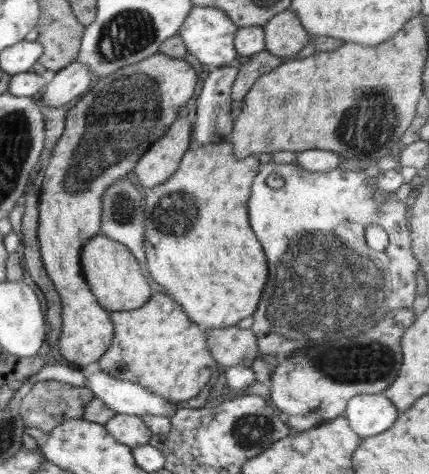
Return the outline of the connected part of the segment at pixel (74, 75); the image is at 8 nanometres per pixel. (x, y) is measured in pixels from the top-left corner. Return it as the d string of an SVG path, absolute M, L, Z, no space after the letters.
M72 62L69 66L56 71L52 81L46 84L43 103L50 108L58 108L76 96L88 91L94 74L86 65Z

